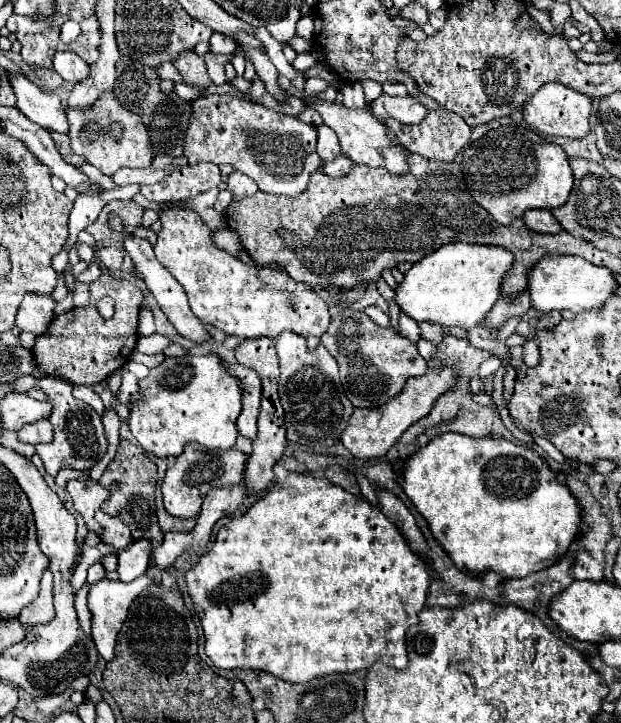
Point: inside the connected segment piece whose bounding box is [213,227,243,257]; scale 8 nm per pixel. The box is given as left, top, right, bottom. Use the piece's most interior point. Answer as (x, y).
(227, 239)

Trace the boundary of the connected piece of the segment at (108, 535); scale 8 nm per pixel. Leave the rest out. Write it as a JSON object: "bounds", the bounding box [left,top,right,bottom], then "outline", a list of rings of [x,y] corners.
{"bounds":[95,511,131,551],"outline":[[[97,511],[95,519],[103,527],[103,533],[101,533],[101,541],[103,543],[107,543],[107,545],[111,545],[111,547],[115,547],[119,551],[125,549],[131,543],[131,531],[119,519],[107,517],[103,511]]]}

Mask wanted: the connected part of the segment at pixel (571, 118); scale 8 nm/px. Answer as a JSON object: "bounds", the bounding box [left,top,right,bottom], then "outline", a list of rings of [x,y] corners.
{"bounds":[523,83,593,139],"outline":[[[547,83],[543,85],[529,103],[523,107],[525,121],[535,127],[539,133],[547,135],[559,135],[559,137],[571,137],[571,139],[581,139],[589,133],[589,115],[593,111],[591,97],[583,97],[581,93],[575,93],[573,89],[567,89],[565,85],[559,83]]]}

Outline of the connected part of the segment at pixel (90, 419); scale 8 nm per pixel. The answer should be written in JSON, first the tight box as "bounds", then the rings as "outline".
{"bounds":[35,377,107,477],"outline":[[[41,377],[41,379],[37,379],[35,387],[43,389],[47,399],[53,403],[51,423],[53,423],[55,439],[47,445],[35,445],[37,455],[43,459],[45,471],[55,477],[57,471],[65,469],[65,467],[79,469],[79,471],[89,471],[91,467],[95,467],[107,451],[107,439],[105,439],[105,431],[103,431],[99,413],[91,405],[87,405],[71,395],[73,385],[69,381],[63,381],[59,377]]]}

